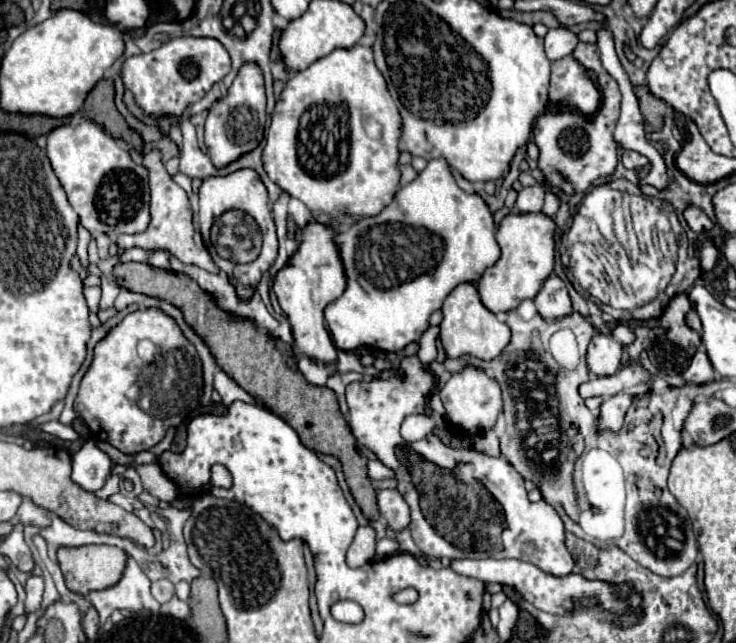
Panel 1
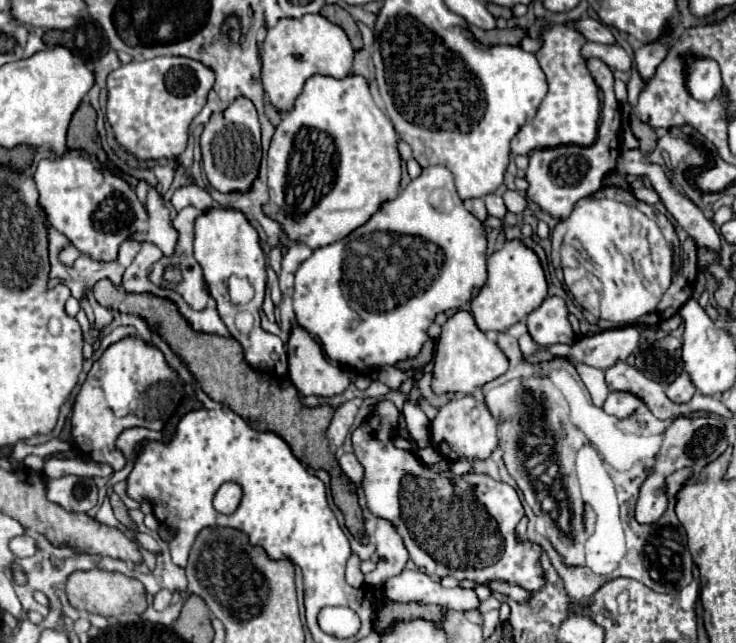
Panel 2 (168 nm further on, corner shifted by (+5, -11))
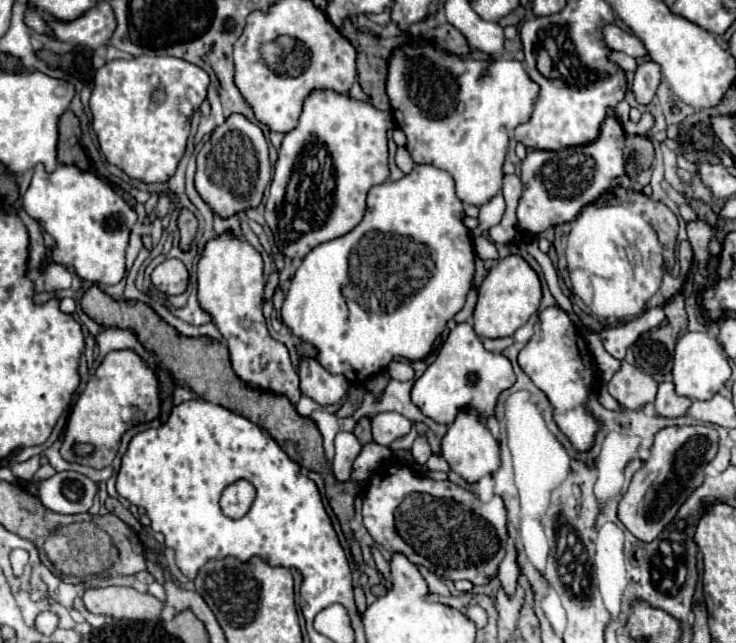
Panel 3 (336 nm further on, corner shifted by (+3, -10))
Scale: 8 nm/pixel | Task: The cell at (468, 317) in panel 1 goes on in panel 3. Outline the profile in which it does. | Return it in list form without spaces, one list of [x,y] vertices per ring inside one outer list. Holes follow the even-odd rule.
[[[470,322],[458,324],[450,330],[446,342],[442,344],[436,360],[426,368],[426,372],[414,382],[412,402],[422,408],[422,412],[436,422],[450,424],[456,414],[464,408],[476,408],[484,418],[494,414],[496,398],[502,390],[516,382],[512,364],[504,354],[488,352],[482,340],[476,336]]]

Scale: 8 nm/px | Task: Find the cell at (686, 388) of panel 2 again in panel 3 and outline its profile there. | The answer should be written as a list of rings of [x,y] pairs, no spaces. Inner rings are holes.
[[[660,382],[658,384],[658,394],[656,394],[654,406],[660,416],[668,416],[668,418],[682,416],[691,404],[690,398],[682,398],[680,394],[676,394],[674,382]]]

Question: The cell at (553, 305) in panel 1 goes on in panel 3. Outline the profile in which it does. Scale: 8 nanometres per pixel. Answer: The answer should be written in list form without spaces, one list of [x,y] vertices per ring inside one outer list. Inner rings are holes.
[[[552,306],[538,314],[534,336],[520,350],[518,364],[532,378],[532,382],[548,394],[548,400],[554,408],[554,420],[560,430],[570,438],[570,442],[578,450],[590,450],[598,424],[592,416],[584,412],[584,402],[590,390],[596,388],[596,370],[592,368],[590,352],[586,350],[584,340],[578,338],[574,324],[564,310]]]

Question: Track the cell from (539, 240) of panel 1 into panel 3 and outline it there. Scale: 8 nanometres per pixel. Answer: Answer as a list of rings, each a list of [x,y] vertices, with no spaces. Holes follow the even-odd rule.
[[[518,254],[500,258],[480,284],[478,302],[472,316],[474,330],[480,338],[512,336],[522,324],[530,320],[532,314],[538,312],[540,300],[542,300],[542,284],[538,274],[530,268],[530,264]]]

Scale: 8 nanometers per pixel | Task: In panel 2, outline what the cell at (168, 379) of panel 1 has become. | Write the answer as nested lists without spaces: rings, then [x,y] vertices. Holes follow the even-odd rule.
[[[126,337],[110,345],[92,365],[72,409],[72,441],[88,459],[106,463],[118,471],[126,463],[124,455],[114,445],[118,435],[130,427],[148,427],[160,431],[174,413],[182,395],[182,381],[178,381],[176,373],[168,367],[164,355],[156,347],[146,345],[140,337]],[[132,401],[138,401],[134,413],[126,417],[114,415],[116,409],[124,409]]]

